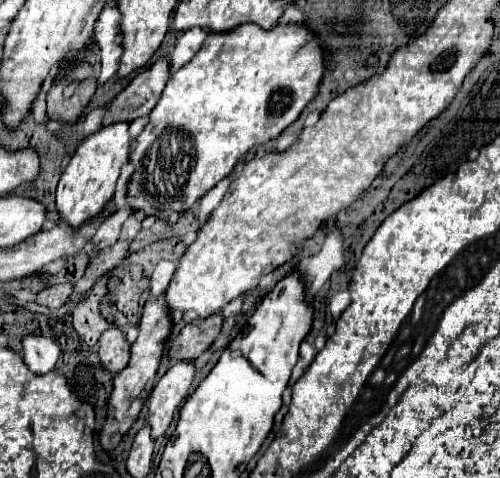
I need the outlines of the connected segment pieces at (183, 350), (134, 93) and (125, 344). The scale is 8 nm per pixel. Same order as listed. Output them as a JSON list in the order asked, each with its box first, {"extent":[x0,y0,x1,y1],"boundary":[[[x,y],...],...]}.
[{"extent":[169,311,223,361],"boundary":[[[217,311],[205,319],[195,319],[189,325],[181,329],[181,333],[175,337],[169,357],[173,361],[179,359],[197,359],[203,351],[211,347],[211,343],[217,339],[223,327],[223,313]]]},{"extent":[103,57,171,125],"boundary":[[[167,57],[157,59],[149,69],[141,71],[113,101],[103,117],[103,125],[111,121],[133,121],[149,115],[159,101],[165,83],[171,77],[171,63]]]},{"extent":[99,327,131,371],"boundary":[[[117,327],[107,329],[99,339],[99,357],[107,371],[121,371],[129,363],[129,349],[131,343],[125,339],[125,333]]]}]

